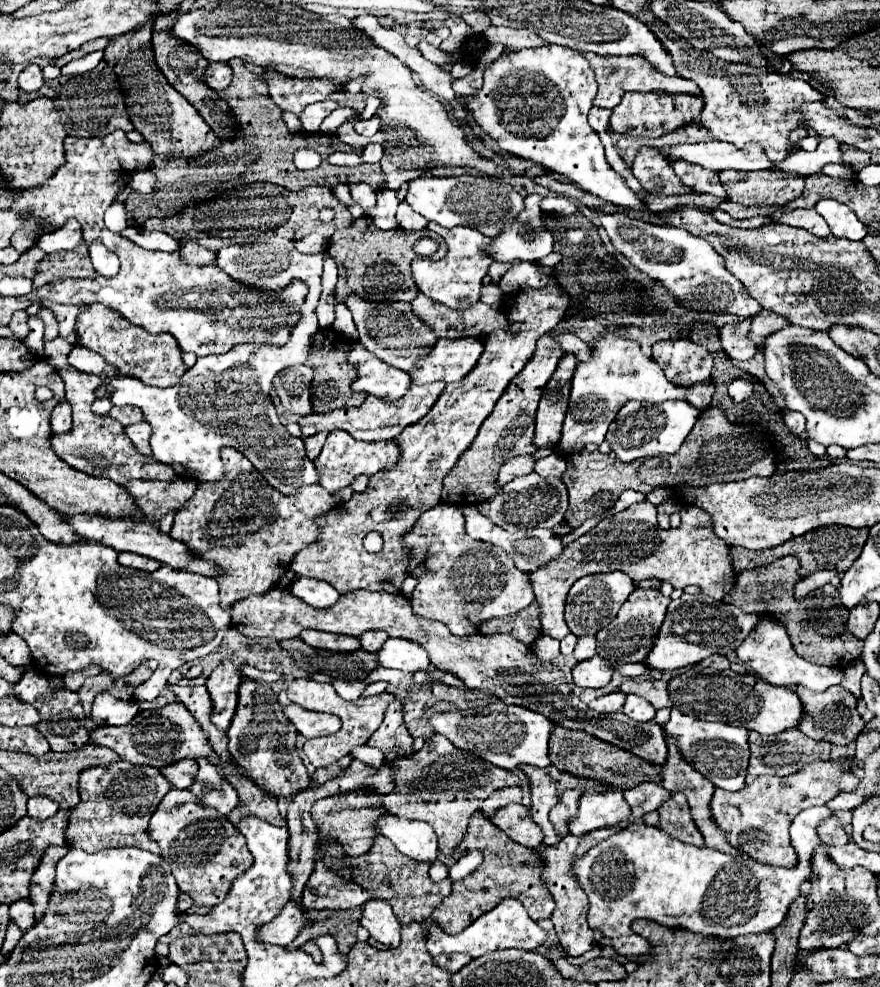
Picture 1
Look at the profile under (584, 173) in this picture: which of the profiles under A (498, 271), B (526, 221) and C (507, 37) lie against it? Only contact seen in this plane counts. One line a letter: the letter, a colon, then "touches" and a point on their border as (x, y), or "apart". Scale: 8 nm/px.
A: apart
B: apart
C: touches (528, 47)

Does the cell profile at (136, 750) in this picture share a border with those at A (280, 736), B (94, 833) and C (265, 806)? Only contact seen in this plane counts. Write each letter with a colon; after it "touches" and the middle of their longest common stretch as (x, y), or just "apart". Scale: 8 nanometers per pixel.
A: touches (239, 765)
B: touches (138, 764)
C: touches (236, 776)

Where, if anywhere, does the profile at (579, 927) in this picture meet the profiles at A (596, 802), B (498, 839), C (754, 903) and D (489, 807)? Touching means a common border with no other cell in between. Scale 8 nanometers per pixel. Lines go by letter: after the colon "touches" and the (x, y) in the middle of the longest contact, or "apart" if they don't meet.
A: touches (596, 829)
B: touches (545, 882)
C: touches (581, 886)
D: apart

